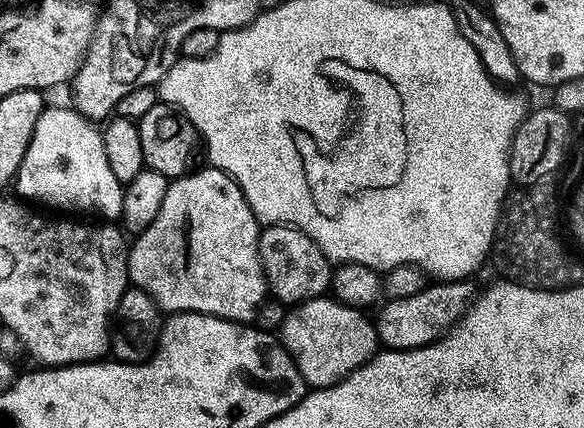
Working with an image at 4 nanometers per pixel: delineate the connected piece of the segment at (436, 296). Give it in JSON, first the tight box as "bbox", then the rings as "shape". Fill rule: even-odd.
{"bbox":[375,280,475,350],"shape":[[[437,280],[425,285],[423,292],[415,292],[415,296],[388,299],[384,303],[386,306],[382,305],[375,314],[378,343],[390,350],[414,350],[444,338],[469,309],[475,297],[471,283],[469,280]]]}

